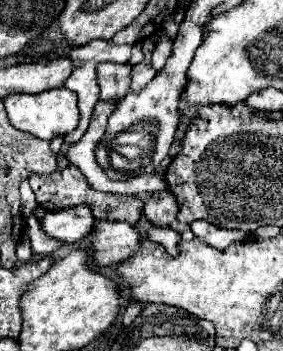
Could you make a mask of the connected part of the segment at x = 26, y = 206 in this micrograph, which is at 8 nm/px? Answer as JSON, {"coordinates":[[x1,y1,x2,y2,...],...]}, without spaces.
{"coordinates":[[27,179,22,181,20,185,20,195,21,195,21,213,23,218,27,218,31,214,33,214,34,209,38,205,35,198,35,194,32,191]]}

